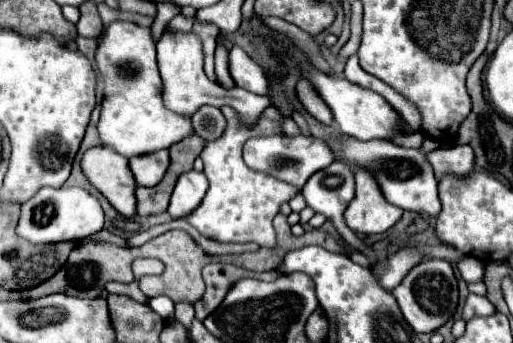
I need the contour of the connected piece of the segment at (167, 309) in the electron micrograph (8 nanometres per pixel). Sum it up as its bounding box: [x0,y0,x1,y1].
[148,297,174,321]

